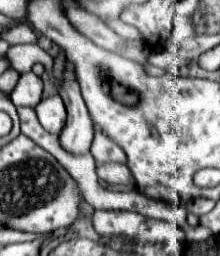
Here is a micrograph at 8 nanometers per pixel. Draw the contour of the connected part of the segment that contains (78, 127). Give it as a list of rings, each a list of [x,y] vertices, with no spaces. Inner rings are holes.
[[[68,64],[68,70],[70,72],[66,72],[66,78],[62,80],[60,88],[60,96],[68,110],[68,122],[60,132],[60,144],[70,154],[88,154],[94,138],[94,122],[82,100],[80,86],[74,80],[76,76],[72,72],[72,64]]]

